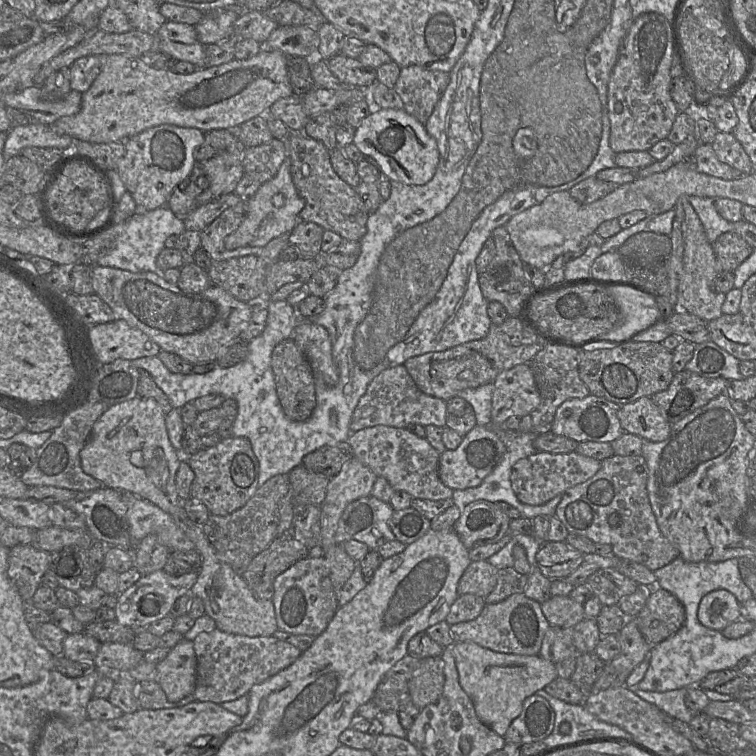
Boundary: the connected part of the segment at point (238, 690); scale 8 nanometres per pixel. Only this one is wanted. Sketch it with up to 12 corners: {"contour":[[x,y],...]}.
{"contour":[[215,628],[192,641],[194,696],[217,704],[302,653],[271,636]]}

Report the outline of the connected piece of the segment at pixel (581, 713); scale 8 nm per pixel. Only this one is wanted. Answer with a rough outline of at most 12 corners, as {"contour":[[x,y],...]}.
{"contour":[[549,695],[555,712],[554,727],[569,722],[568,743],[588,738],[628,737],[618,726],[597,719],[583,705],[574,705]]}

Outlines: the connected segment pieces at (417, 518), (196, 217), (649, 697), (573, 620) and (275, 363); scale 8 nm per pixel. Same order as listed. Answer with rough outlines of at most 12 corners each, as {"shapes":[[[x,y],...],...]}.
{"shapes":[[[412,506],[394,510],[389,526],[409,545],[430,529],[431,520]],[[235,192],[197,206],[185,229],[202,232],[242,198]],[[628,687],[671,717],[690,723],[694,713],[685,704],[688,688],[666,692]],[[551,596],[541,608],[550,626],[573,628],[584,605],[570,596]],[[293,338],[271,355],[285,415],[308,420],[316,406],[311,366]]]}

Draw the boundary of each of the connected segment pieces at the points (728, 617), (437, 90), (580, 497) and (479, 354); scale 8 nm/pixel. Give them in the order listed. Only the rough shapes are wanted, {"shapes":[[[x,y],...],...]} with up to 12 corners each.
{"shapes":[[[727,590],[706,594],[698,620],[722,632],[741,618]],[[401,69],[394,89],[403,109],[425,125],[450,72]],[[613,455],[567,489],[568,533],[656,571],[679,556],[642,455]],[[491,325],[480,339],[404,366],[425,394],[448,401],[528,364],[544,343],[513,345]]]}

